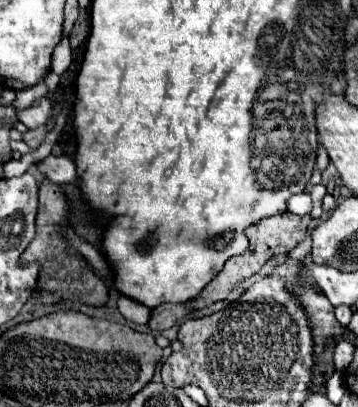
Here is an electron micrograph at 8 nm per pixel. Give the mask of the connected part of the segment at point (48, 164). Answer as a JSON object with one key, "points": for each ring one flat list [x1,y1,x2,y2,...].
{"points":[[48,156,42,162,38,162,40,172,46,174,52,182,58,184,70,184,76,182,76,164,68,156]]}

